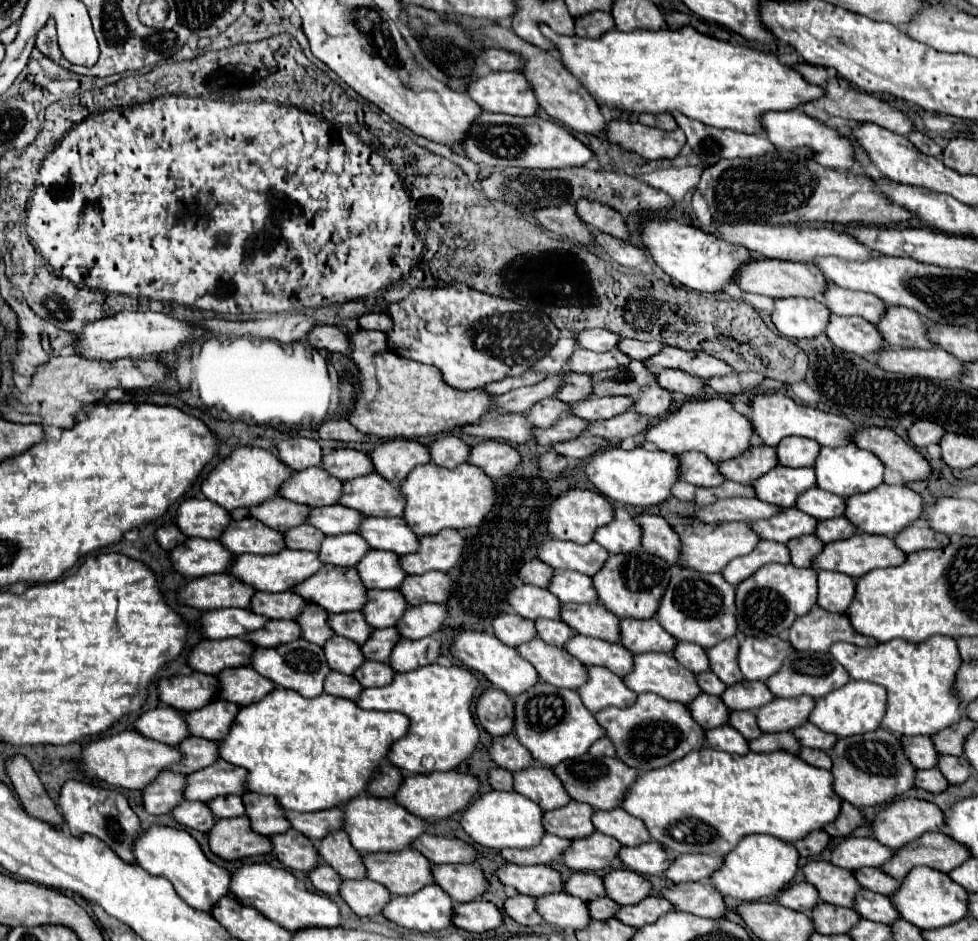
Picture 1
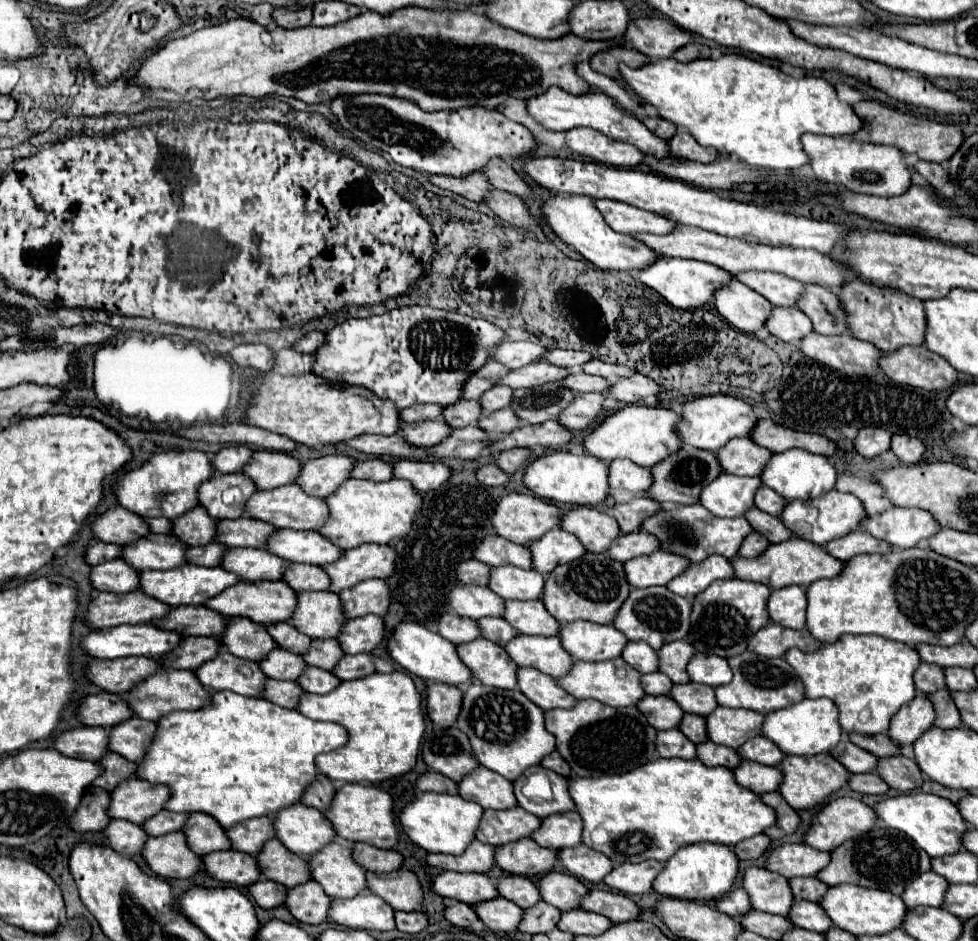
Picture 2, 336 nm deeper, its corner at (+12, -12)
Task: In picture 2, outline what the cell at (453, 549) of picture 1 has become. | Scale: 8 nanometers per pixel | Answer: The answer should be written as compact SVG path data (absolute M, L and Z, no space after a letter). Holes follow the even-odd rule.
M362 544L346 550L340 560L326 564L324 570L332 578L332 592L342 592L368 578L386 580L392 572L396 572L396 550L388 544Z

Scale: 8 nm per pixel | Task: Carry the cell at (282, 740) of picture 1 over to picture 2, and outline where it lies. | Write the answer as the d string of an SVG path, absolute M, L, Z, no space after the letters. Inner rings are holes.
M232 692L212 694L208 708L192 712L172 712L158 720L158 730L146 758L140 762L136 776L148 782L168 784L172 788L170 802L164 806L172 812L206 812L214 816L226 830L240 820L256 816L274 816L282 808L302 800L308 784L318 774L316 756L332 752L348 744L348 732L334 722L314 722L298 710L286 710L270 700L248 698Z

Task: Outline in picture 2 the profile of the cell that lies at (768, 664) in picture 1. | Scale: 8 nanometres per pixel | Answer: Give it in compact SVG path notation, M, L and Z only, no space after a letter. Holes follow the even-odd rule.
M696 652L694 658L690 660L688 674L694 682L706 684L712 688L716 688L720 684L728 684L732 680L732 670L730 670L726 658L708 656L708 654L700 654L700 652Z

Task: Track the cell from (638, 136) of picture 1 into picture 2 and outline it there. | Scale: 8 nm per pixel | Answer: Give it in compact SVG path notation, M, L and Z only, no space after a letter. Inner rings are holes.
M680 130L668 140L668 152L670 156L686 158L686 160L696 160L696 162L714 162L718 158L718 150L714 148L704 148L692 138L688 132Z

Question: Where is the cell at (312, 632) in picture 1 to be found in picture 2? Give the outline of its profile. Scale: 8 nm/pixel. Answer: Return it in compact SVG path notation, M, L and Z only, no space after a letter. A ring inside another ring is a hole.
M248 618L228 620L228 628L220 636L220 642L228 648L230 654L256 662L264 660L264 656L268 656L278 646L268 636L268 628L264 624L252 622Z

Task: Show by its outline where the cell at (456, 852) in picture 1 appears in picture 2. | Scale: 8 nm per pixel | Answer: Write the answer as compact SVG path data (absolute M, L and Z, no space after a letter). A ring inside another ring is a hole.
M356 844L354 846L354 858L360 866L364 866L370 872L392 872L396 868L402 868L404 856L396 850L382 850L370 844Z

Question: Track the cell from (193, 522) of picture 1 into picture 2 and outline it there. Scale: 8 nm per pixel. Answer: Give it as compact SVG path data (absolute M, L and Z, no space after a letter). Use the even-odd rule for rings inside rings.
M110 508L106 514L98 516L92 524L92 530L96 538L102 542L112 544L134 544L134 540L140 540L150 534L150 526L142 516L136 516L136 512L128 512L126 508Z

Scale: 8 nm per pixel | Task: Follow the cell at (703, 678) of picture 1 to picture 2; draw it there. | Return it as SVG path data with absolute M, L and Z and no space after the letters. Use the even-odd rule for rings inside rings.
M654 672L654 674L644 674L642 676L642 686L648 694L664 694L668 696L668 688L672 688L672 680L668 676Z

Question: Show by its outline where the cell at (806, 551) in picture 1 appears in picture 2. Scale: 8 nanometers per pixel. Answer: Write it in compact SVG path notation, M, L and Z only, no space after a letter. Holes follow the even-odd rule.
M754 532L754 534L746 536L746 540L744 540L742 548L738 550L738 554L740 554L742 558L754 558L754 556L764 554L768 546L770 546L770 542L768 542L764 536L760 536L758 532Z

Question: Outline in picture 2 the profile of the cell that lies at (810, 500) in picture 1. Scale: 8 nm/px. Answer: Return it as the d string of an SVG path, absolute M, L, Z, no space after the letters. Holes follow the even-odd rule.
M762 486L756 492L756 498L754 500L756 500L756 508L760 508L760 510L772 514L772 516L782 516L784 506L786 506L786 500L778 492L770 490L768 486Z

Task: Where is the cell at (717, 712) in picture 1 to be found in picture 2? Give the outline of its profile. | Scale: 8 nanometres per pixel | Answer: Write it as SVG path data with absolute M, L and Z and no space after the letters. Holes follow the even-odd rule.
M644 696L638 710L656 730L680 728L680 720L684 718L682 708L676 704L676 700L670 700L670 696Z

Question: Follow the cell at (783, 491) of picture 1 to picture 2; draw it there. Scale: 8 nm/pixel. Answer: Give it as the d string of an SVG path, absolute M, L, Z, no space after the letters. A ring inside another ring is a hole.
M722 474L704 488L704 492L700 494L700 504L722 518L744 516L750 508L754 508L754 496L760 486L760 478Z

